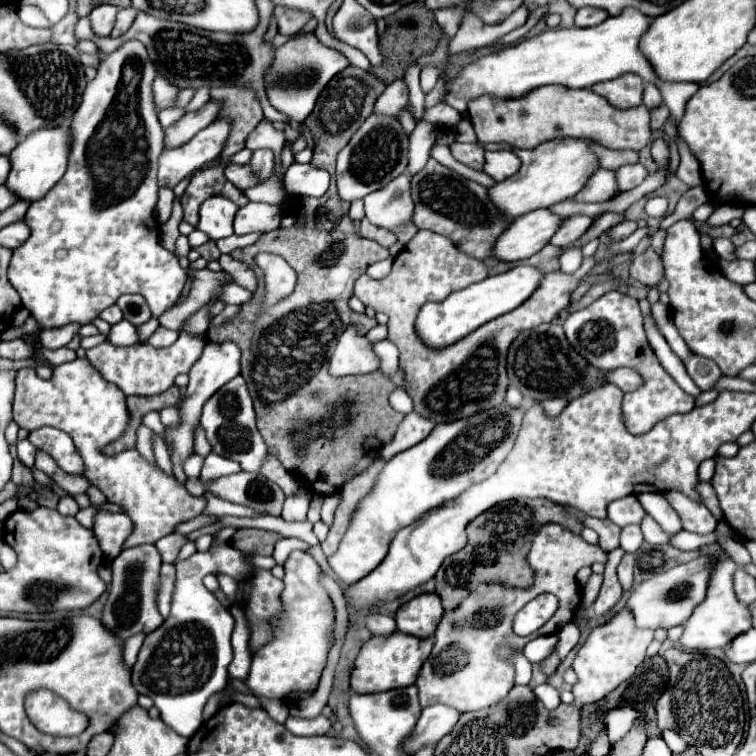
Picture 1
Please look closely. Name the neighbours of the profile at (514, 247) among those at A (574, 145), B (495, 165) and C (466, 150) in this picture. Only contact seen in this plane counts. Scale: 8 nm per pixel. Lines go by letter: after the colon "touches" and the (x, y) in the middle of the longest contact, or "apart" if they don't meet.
A: touches (529, 212)
B: apart
C: apart

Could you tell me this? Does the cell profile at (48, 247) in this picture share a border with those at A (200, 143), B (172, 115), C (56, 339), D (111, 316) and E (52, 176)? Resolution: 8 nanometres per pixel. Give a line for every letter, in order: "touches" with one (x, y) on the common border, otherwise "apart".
A: touches (157, 168)
B: touches (159, 120)
C: touches (60, 326)
D: touches (105, 308)
E: touches (64, 171)

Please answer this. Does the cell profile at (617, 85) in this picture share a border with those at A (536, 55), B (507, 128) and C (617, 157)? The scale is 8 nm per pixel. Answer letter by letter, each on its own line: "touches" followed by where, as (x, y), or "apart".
A: touches (618, 76)
B: touches (610, 103)
C: apart

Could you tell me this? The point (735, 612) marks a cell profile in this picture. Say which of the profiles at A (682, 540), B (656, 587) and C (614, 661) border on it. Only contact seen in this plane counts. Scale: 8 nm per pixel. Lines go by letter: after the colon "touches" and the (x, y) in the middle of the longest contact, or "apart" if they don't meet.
A: touches (705, 544)
B: touches (706, 587)
C: apart

